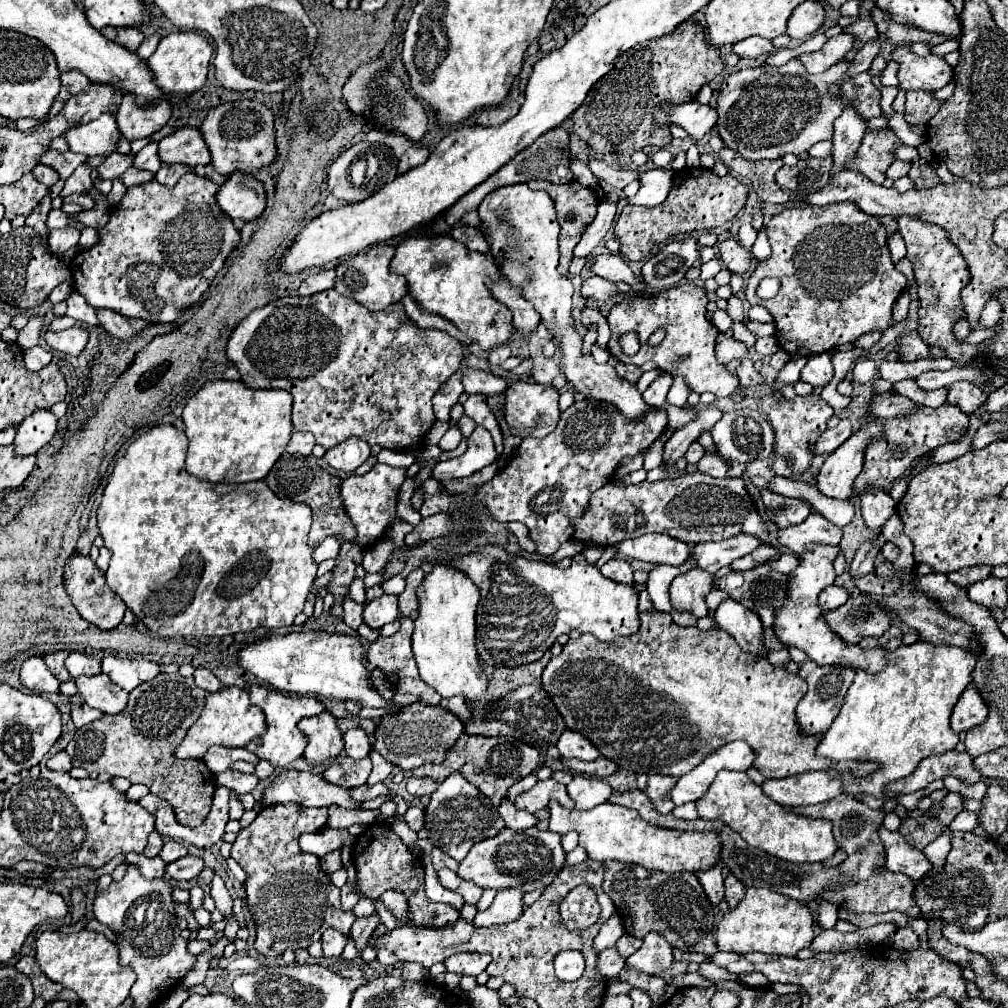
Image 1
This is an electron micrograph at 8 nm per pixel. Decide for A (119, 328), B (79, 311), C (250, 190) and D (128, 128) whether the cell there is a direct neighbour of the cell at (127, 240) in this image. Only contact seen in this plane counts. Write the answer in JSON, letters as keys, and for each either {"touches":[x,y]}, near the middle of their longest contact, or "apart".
{"A":{"touches":[123,314]},"B":{"touches":[84,299]},"C":{"touches":[220,207]},"D":"apart"}

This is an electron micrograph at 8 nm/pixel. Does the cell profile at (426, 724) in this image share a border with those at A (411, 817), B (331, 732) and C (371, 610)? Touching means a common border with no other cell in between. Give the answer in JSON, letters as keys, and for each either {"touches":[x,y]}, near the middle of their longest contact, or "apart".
{"A":"apart","B":"apart","C":"apart"}

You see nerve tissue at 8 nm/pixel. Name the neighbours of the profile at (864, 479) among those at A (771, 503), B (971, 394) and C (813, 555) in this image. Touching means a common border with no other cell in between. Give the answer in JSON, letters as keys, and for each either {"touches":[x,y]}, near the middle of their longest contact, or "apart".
{"A":"apart","B":{"touches":[959,408]},"C":"apart"}

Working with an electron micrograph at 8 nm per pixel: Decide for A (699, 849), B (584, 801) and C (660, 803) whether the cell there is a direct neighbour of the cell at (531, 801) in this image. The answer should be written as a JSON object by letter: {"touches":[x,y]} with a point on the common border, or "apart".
{"A":{"touches":[559,804]},"B":{"touches":[570,797]},"C":"apart"}

